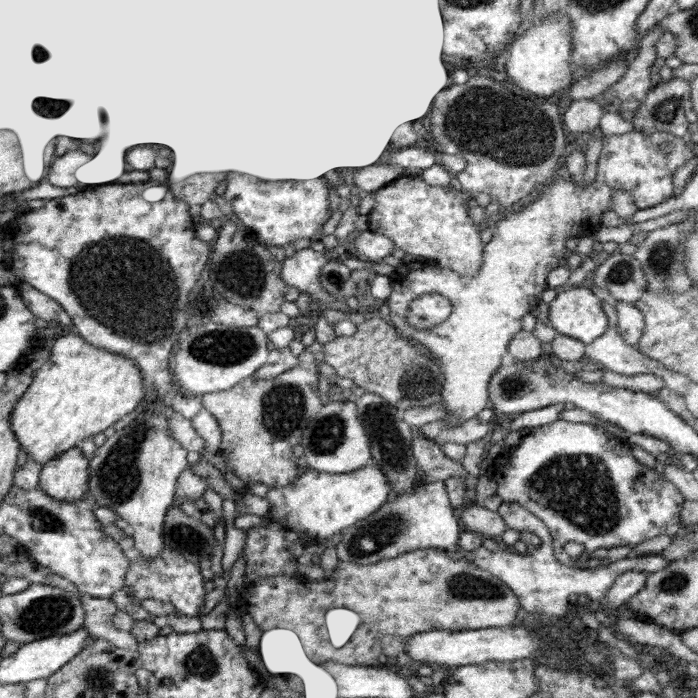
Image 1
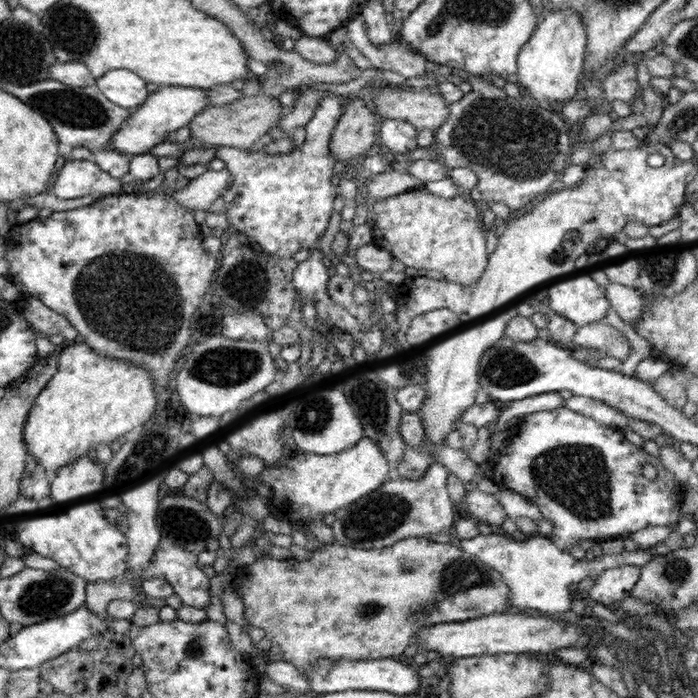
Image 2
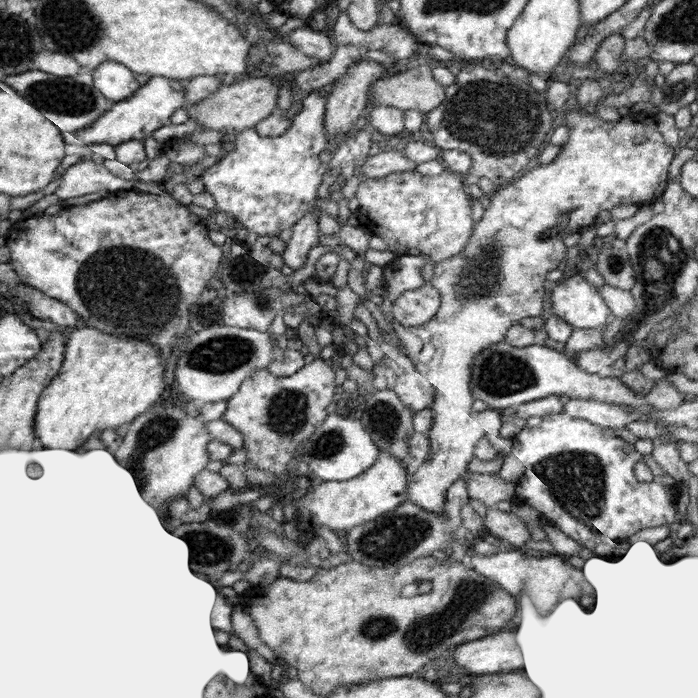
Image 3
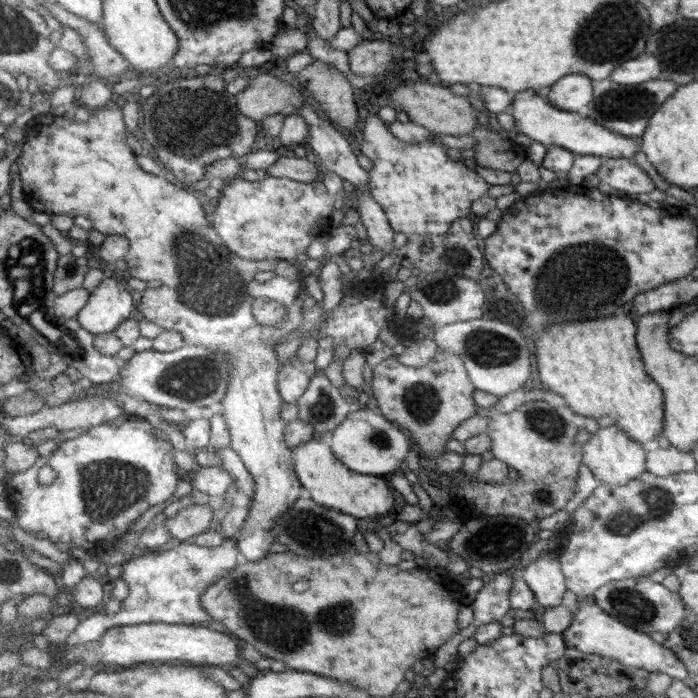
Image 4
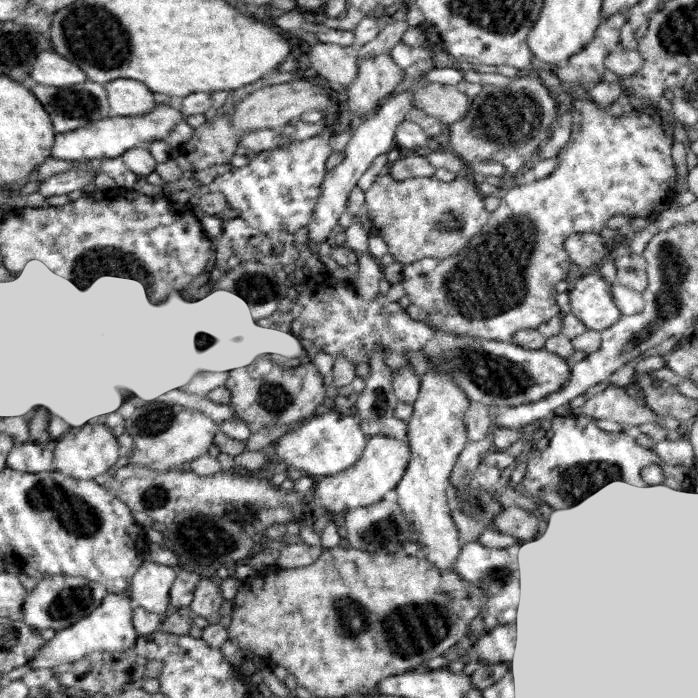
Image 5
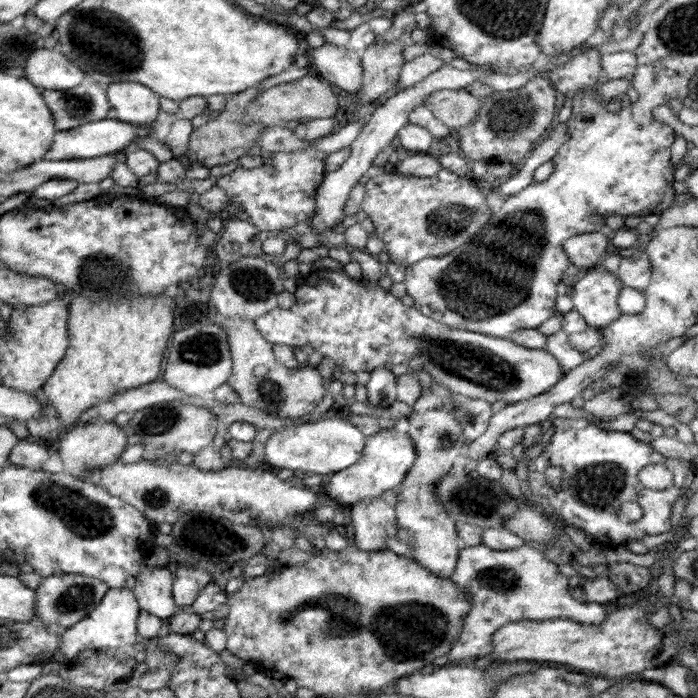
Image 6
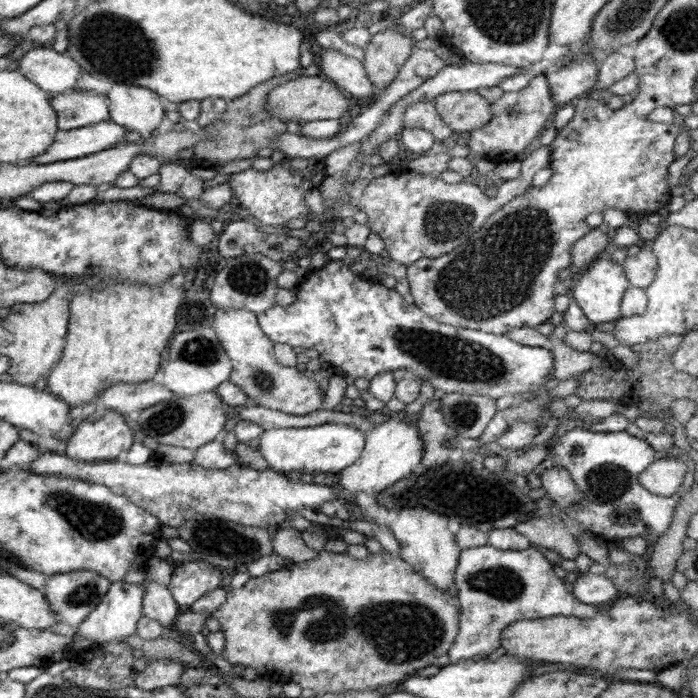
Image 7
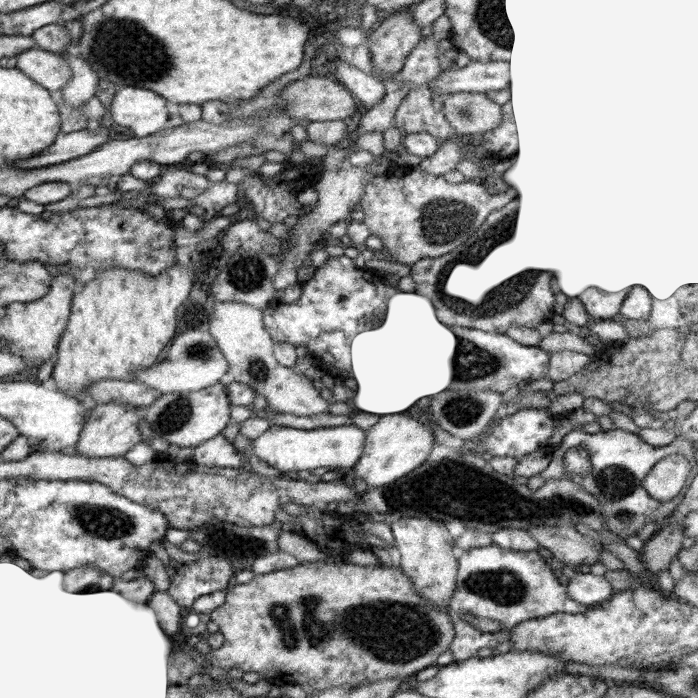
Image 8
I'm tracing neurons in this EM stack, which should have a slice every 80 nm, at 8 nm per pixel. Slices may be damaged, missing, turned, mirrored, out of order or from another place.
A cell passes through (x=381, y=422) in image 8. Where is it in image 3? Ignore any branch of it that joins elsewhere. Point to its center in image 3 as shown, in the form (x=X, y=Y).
(x=339, y=506)

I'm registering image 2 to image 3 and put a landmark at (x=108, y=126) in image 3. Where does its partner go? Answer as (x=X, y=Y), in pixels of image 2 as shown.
(x=120, y=140)

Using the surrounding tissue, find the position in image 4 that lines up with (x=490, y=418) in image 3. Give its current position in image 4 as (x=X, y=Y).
(x=198, y=425)

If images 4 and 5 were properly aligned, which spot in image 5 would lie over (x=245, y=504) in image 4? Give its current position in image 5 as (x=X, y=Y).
(x=452, y=504)

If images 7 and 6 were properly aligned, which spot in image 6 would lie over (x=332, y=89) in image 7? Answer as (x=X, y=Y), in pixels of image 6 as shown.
(x=332, y=89)

